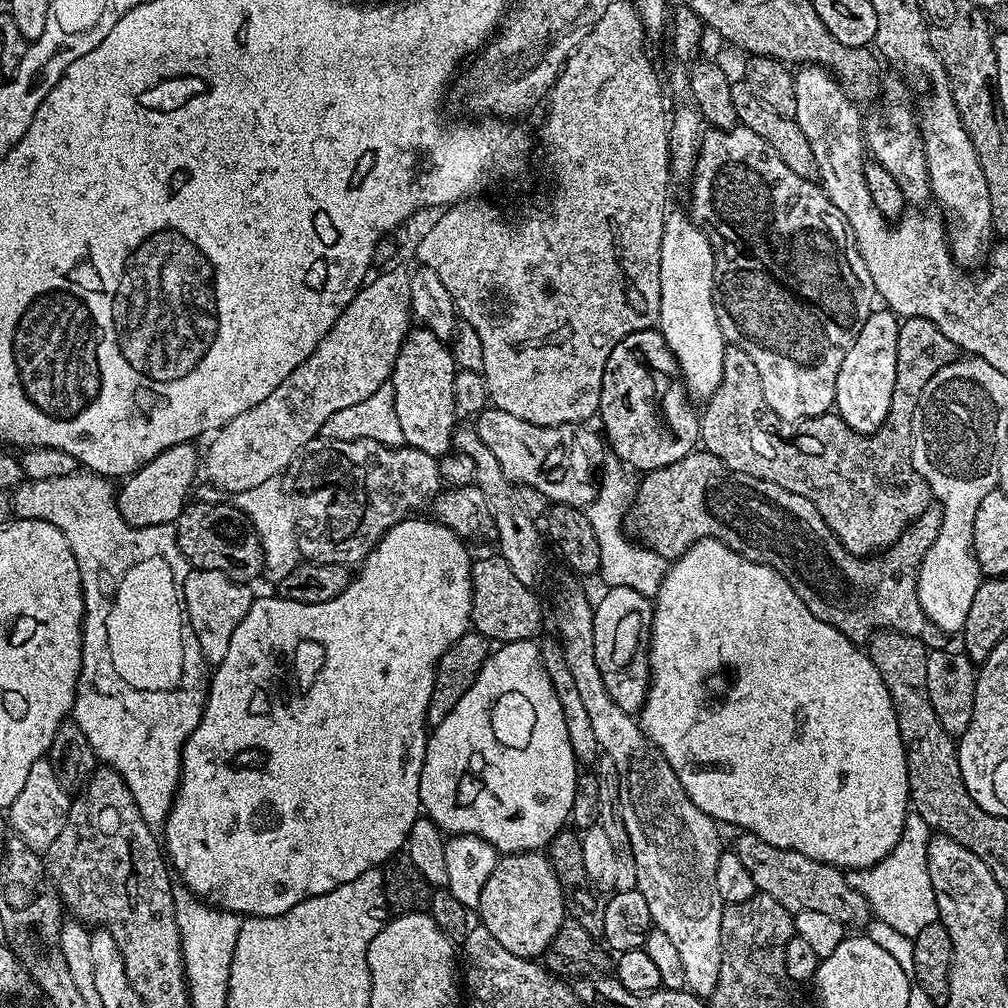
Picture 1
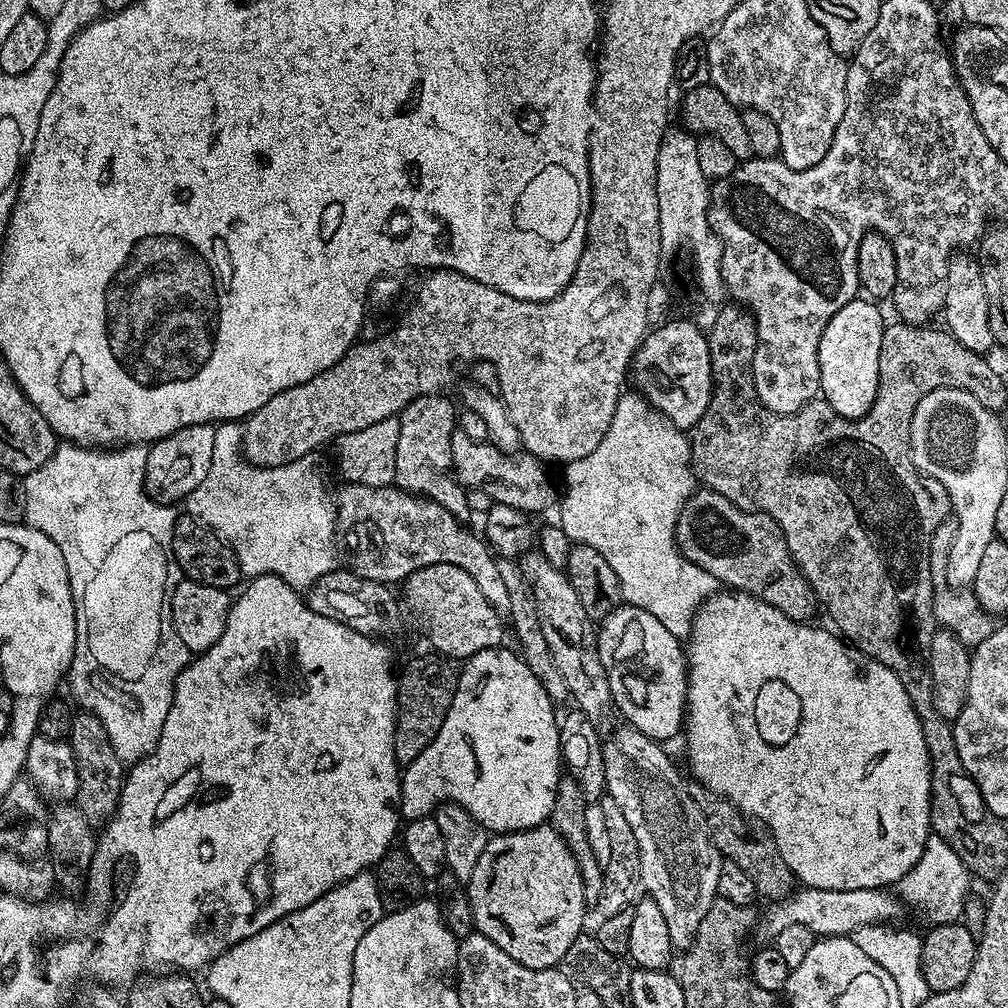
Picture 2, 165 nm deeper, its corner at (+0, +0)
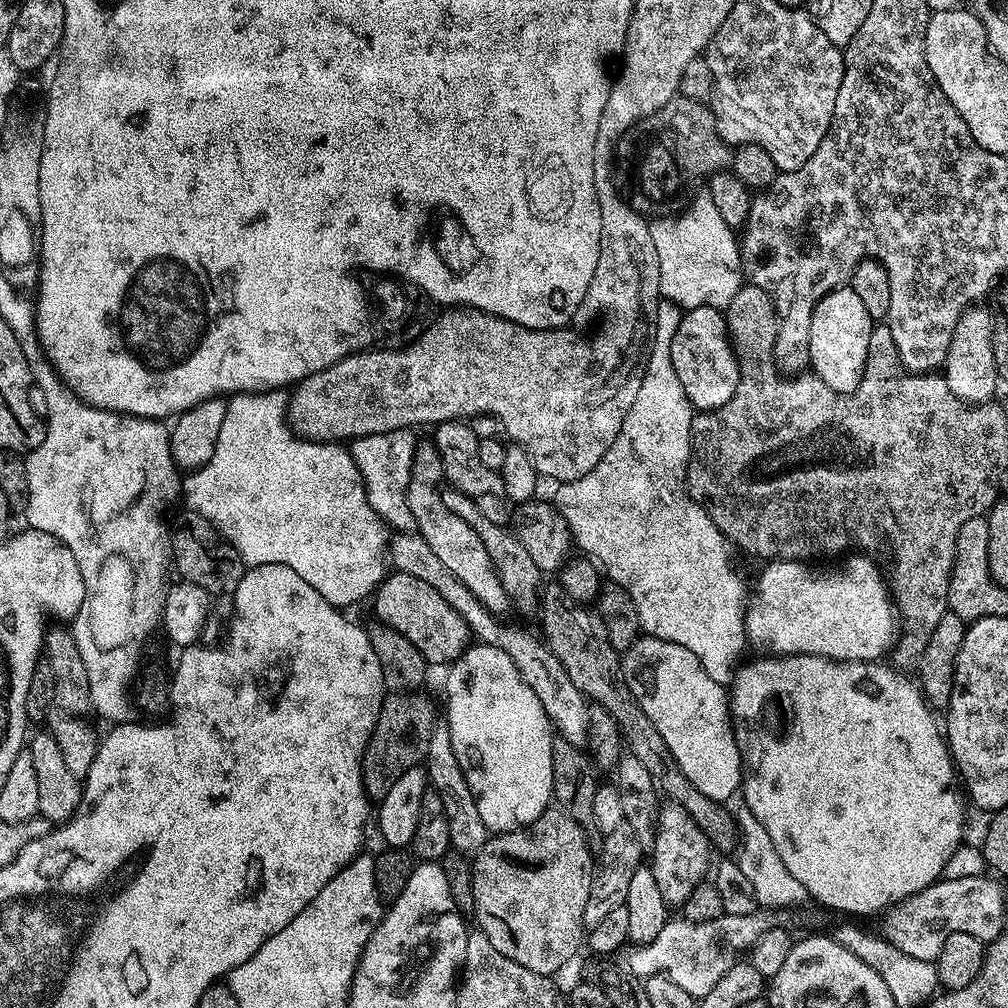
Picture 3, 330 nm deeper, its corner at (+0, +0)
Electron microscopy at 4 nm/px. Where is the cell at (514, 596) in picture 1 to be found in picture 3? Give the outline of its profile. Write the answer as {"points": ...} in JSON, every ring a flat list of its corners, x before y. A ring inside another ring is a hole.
{"points":[[393,571,385,575,383,582,374,593,376,600,376,616,381,620,385,629,391,629,400,635,404,635,409,642,424,655,429,665,451,665,453,660,459,658,464,649,469,647,470,633,468,623,453,610,422,578,414,578,405,572]]}

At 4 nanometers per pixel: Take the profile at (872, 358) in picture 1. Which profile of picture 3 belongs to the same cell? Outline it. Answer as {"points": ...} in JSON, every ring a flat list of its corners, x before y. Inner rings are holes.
{"points":[[841,286,828,291,814,306,808,335,808,363,811,371,820,377,830,390,852,392,864,377,866,354,874,322,866,314,858,294,851,286]]}

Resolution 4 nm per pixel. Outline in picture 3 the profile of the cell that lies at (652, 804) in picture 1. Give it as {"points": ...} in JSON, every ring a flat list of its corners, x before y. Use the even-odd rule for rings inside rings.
{"points":[[678,806,668,807,665,807,660,814,658,827,656,829,656,843,650,854,650,860,652,856,650,867,655,880,658,882,658,890,662,890,662,898,664,901,669,904,669,906,680,906,683,905,686,898,690,898,690,894,693,890,707,877,704,875,706,875,707,872,709,875,710,864,708,868,708,848,710,850,710,840,704,830,697,827,695,821,693,821,682,808]]}

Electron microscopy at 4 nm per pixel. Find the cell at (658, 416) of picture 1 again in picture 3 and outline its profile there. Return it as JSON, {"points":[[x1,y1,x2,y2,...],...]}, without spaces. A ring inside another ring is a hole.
{"points":[[710,306,687,309,680,317,680,325,672,339,670,358,678,374,678,382,688,395,693,409,721,408,736,393,740,381,740,364,730,343,725,313]]}

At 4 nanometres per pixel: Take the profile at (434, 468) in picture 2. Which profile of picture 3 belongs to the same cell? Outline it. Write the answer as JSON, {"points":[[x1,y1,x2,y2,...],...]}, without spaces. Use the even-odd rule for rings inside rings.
{"points":[[417,443,416,453,413,456,413,468,410,470,408,486,408,502,411,513,414,514,418,524,419,536,424,539,426,546,434,550,438,562,466,586,466,590,485,608,487,612,499,614,504,612,510,605,510,598,500,581,500,573,490,562,490,554,486,554,486,546,482,546,482,538,462,522,450,510,446,510,446,502,440,497,441,485,445,483,444,471,442,470,442,458,436,452,435,443]]}

